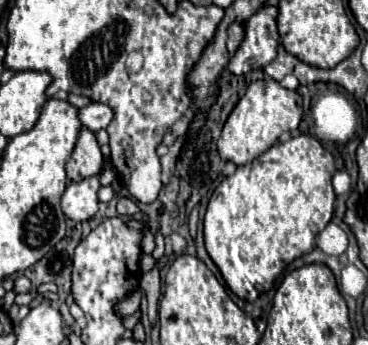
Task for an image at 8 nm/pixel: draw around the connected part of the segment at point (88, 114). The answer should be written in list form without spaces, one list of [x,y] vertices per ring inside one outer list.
[[[91,102],[89,106],[79,110],[79,120],[85,128],[89,128],[91,132],[97,132],[97,130],[109,126],[109,122],[113,120],[113,110],[109,110],[109,106],[105,106],[105,104]]]

